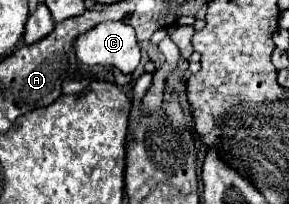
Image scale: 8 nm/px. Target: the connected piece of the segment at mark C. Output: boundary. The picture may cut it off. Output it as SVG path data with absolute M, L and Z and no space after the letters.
M108 21L76 39L76 55L84 65L110 65L128 75L140 63L140 45L130 25Z

